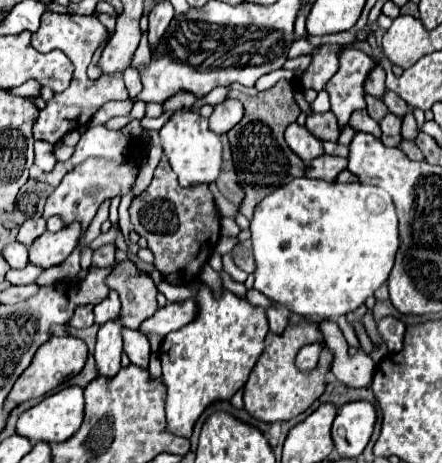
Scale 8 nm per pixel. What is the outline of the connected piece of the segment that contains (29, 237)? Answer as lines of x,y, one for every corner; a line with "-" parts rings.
41,217
41,219
29,219
21,225
19,229
19,235
17,235
17,241
21,241
23,245
31,245
39,235
43,235
47,231
47,221

